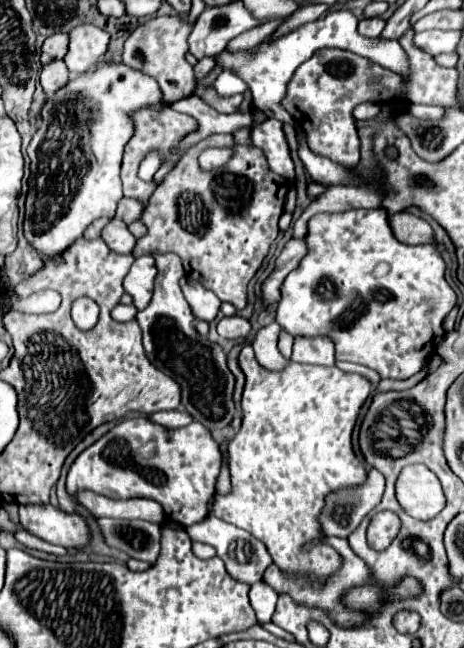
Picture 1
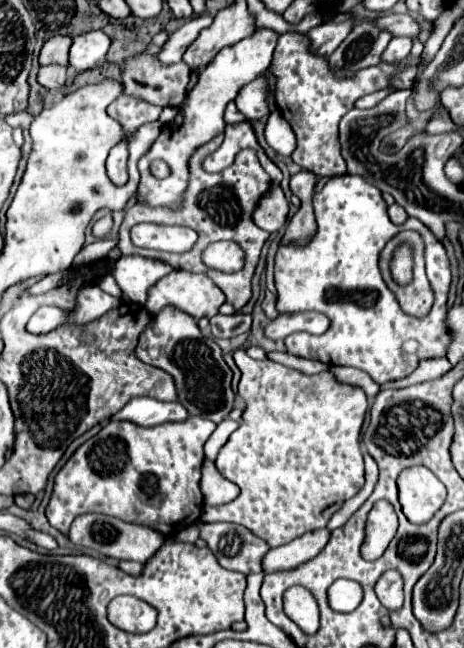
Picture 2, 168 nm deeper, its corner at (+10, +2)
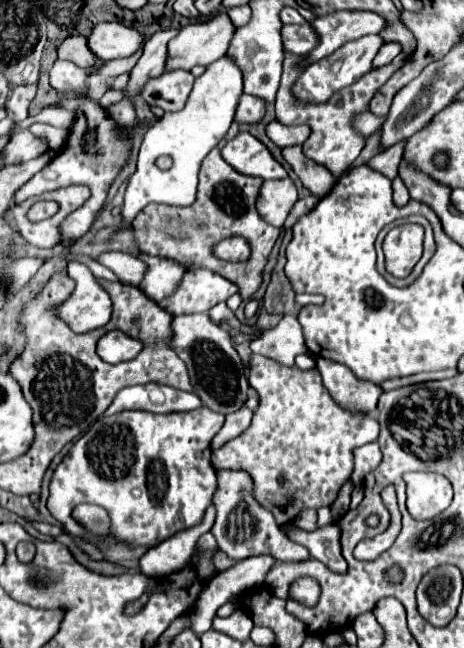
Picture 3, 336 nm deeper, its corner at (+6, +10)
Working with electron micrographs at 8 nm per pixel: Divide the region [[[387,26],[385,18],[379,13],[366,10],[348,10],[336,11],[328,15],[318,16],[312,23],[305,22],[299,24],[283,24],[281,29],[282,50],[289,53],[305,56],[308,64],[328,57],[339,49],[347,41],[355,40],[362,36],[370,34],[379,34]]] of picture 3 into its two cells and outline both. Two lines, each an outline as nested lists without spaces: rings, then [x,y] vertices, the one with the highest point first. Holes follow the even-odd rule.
[[[341,10],[318,16],[311,24],[320,35],[320,43],[306,57],[308,64],[328,57],[347,41],[381,33],[387,21],[372,11]]]
[[[311,23],[283,24],[281,29],[282,50],[307,57],[320,43],[320,35]]]

